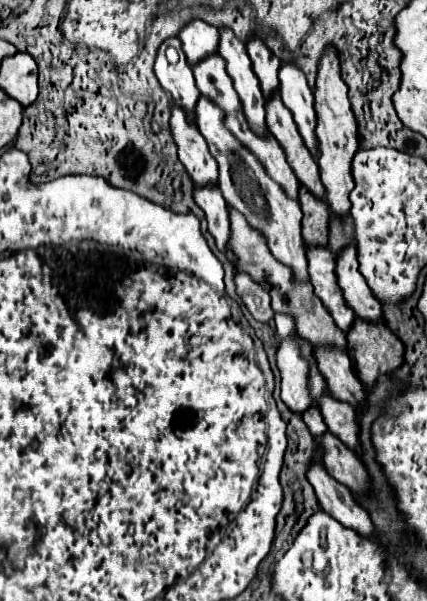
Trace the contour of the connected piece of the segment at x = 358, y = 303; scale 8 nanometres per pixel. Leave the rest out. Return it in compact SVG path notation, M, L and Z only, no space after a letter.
M344 247L336 257L336 279L342 289L346 305L356 313L360 319L380 321L382 319L382 305L372 295L366 279L358 271L356 247Z

